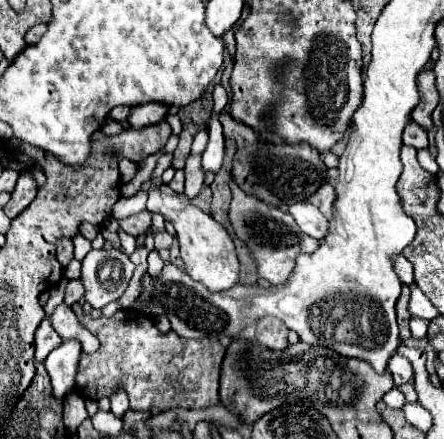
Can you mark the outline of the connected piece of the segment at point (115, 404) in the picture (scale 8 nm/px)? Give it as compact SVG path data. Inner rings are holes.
M116 391L114 395L110 395L110 411L122 419L122 415L128 411L128 397L126 397L126 391Z

